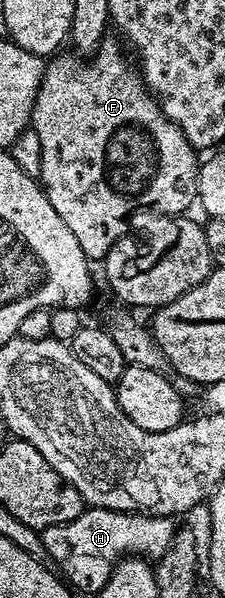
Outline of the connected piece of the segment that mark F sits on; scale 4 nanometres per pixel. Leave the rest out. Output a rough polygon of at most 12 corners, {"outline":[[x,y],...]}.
{"outline":[[110,37],[55,54],[37,178],[91,261],[200,159]]}

